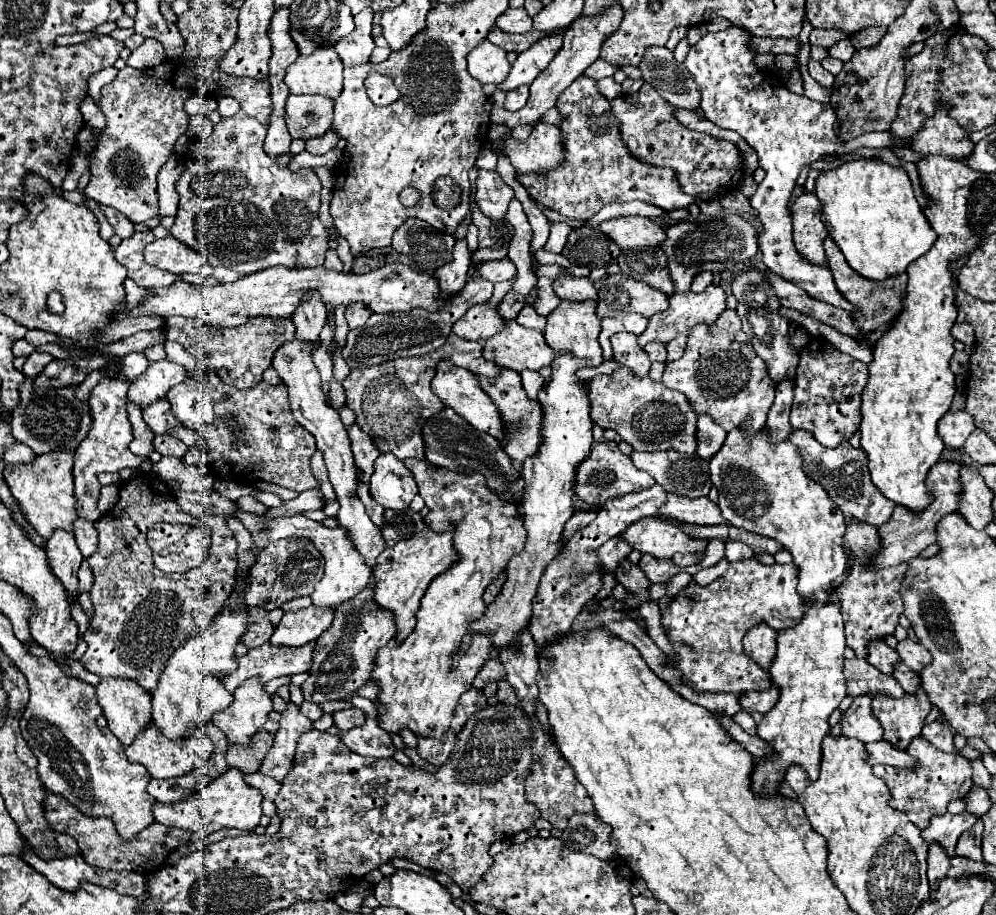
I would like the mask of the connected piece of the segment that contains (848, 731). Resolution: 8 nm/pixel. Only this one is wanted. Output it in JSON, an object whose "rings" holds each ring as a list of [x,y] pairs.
{"rings":[[[859,695],[853,699],[853,705],[843,715],[843,735],[859,739],[863,743],[873,743],[883,739],[883,727],[873,713],[871,695]]]}

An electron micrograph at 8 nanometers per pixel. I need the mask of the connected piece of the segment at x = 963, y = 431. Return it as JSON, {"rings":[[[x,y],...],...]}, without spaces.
{"rings":[[[957,411],[957,413],[947,413],[939,419],[939,437],[943,439],[945,445],[961,449],[965,439],[969,437],[969,433],[973,431],[973,417],[965,411]]]}

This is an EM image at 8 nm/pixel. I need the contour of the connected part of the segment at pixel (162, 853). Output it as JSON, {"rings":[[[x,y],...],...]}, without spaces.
{"rings":[[[45,789],[45,819],[49,827],[53,827],[53,831],[67,833],[77,841],[87,863],[103,867],[103,869],[115,869],[115,871],[123,871],[123,869],[135,871],[141,875],[153,875],[155,871],[159,871],[165,865],[165,859],[169,857],[169,853],[173,853],[181,845],[187,845],[191,839],[191,831],[183,831],[177,827],[165,827],[155,821],[149,827],[145,827],[135,839],[125,841],[121,839],[113,819],[89,817],[81,813],[77,807],[71,807],[67,799],[63,799],[61,795],[49,789]]]}

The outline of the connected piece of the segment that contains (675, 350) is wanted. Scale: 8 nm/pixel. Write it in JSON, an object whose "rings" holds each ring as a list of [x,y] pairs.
{"rings":[[[679,335],[679,339],[673,339],[673,343],[667,343],[667,361],[681,359],[685,345],[687,345],[687,337],[681,337],[681,335]]]}

